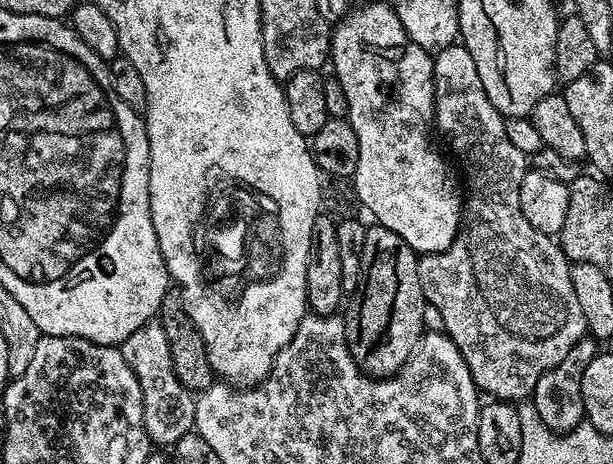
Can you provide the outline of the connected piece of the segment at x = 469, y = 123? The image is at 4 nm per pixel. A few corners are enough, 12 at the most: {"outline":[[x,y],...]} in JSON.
{"outline":[[462,43],[434,127],[459,233],[424,301],[480,393],[523,402],[588,335],[571,264],[521,214],[528,157]]}

